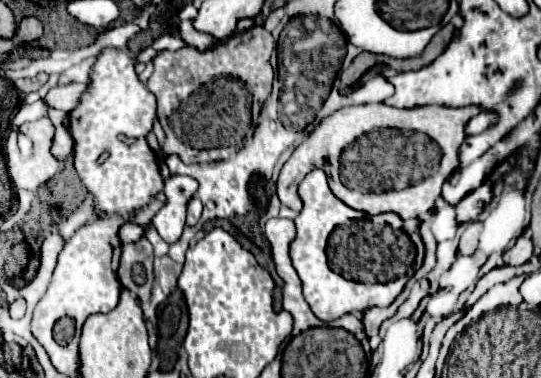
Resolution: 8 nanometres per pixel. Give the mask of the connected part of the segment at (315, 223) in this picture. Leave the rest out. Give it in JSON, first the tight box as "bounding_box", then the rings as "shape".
{"bounding_box":[290,170,408,322],"shape":[[[312,170],[310,174],[306,174],[306,178],[300,182],[298,194],[304,202],[304,208],[300,210],[300,214],[294,220],[296,222],[296,238],[290,244],[290,258],[292,258],[292,266],[296,268],[296,272],[302,280],[304,298],[306,298],[308,306],[312,308],[312,312],[322,322],[330,322],[348,312],[356,312],[356,310],[366,312],[368,308],[372,307],[388,307],[403,290],[408,281],[407,276],[386,283],[366,284],[347,280],[328,268],[328,260],[326,260],[326,252],[324,252],[326,240],[328,240],[332,228],[336,228],[348,220],[370,219],[370,217],[364,212],[358,212],[358,210],[346,206],[342,200],[338,200],[332,194],[332,190],[328,188],[324,170]]]}

